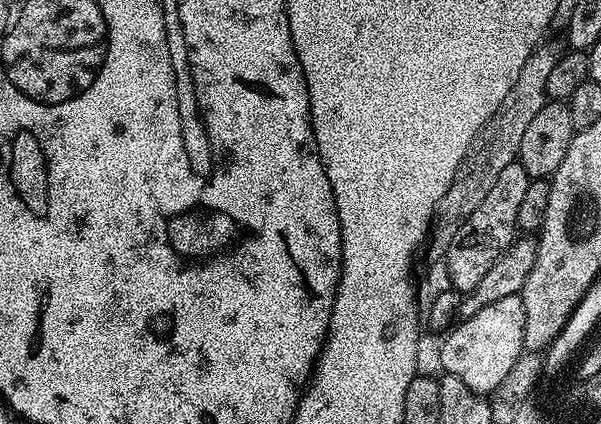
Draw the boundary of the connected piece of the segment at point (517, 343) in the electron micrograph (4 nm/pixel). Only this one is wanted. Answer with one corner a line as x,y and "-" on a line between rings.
522,295
500,298
473,314
473,318
459,320
456,328
443,340
439,348
439,364
444,373
459,378
469,390
492,394
508,376
509,370
524,354
525,306

